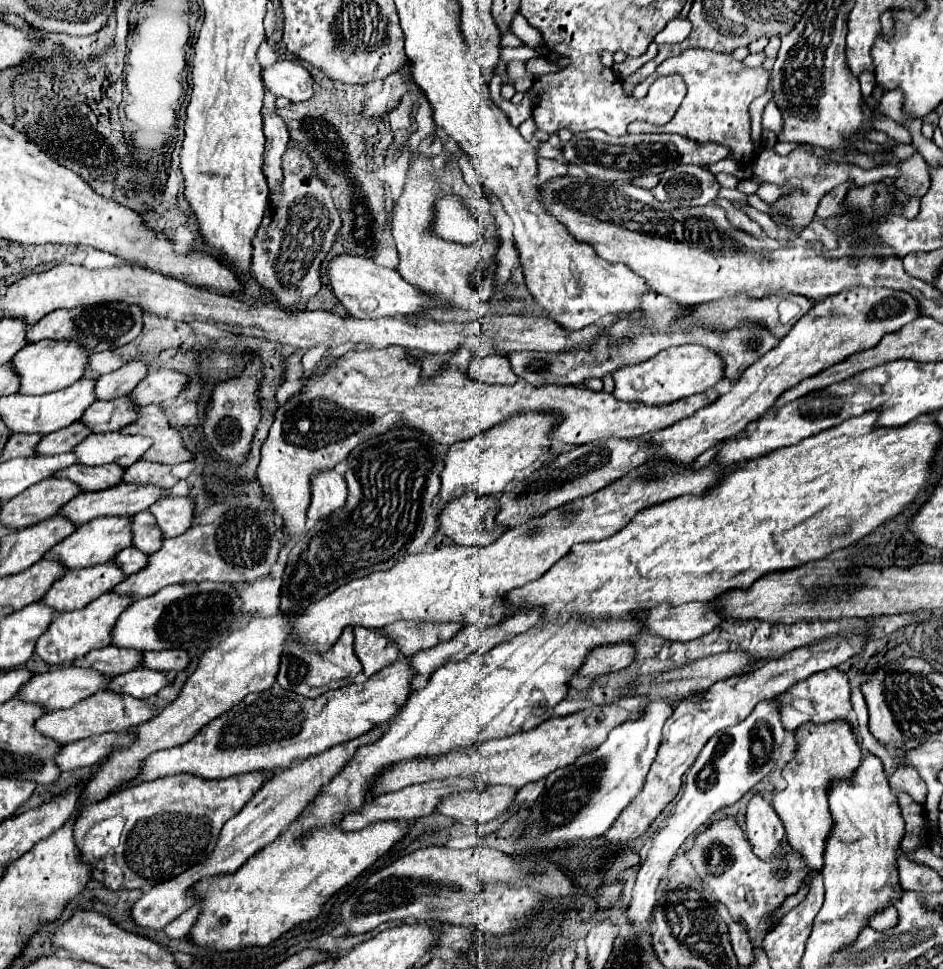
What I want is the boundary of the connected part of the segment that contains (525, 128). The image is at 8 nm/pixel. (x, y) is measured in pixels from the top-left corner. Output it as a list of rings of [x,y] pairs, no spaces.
[[[533,118],[525,120],[518,128],[523,138],[529,142],[533,147],[539,146],[539,141],[534,137],[534,133],[537,130],[537,126]]]

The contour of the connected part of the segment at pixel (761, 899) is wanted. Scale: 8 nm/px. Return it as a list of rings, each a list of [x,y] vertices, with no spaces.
[[[725,817],[723,821],[713,823],[703,835],[699,835],[685,853],[691,865],[695,867],[695,873],[715,893],[715,897],[729,909],[729,915],[747,931],[749,941],[755,947],[761,947],[765,933],[773,929],[773,925],[767,919],[787,897],[797,893],[797,889],[801,887],[801,879],[807,873],[801,857],[793,853],[787,843],[783,845],[783,851],[785,851],[785,863],[789,867],[789,875],[785,879],[777,877],[777,873],[771,871],[769,863],[755,857],[737,821]]]

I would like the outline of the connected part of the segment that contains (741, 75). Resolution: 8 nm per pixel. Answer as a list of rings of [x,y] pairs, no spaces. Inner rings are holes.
[[[687,49],[677,57],[669,57],[665,59],[653,75],[649,75],[645,81],[641,81],[635,87],[633,97],[635,99],[643,99],[649,91],[649,85],[661,77],[661,75],[669,75],[669,73],[679,73],[687,85],[687,95],[679,107],[679,111],[675,113],[673,121],[669,121],[667,125],[651,125],[645,127],[645,123],[631,123],[629,125],[629,133],[641,133],[641,131],[649,131],[649,133],[675,133],[681,135],[685,139],[697,141],[697,143],[717,143],[717,145],[725,145],[731,151],[731,157],[741,163],[747,165],[755,159],[757,151],[755,151],[755,143],[751,139],[751,119],[749,119],[749,105],[753,99],[757,99],[759,95],[765,93],[767,83],[769,83],[769,71],[765,67],[745,67],[741,61],[733,59],[731,53],[713,53],[707,49]]]

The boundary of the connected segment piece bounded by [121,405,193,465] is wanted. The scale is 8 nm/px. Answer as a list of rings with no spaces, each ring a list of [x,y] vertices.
[[[145,405],[141,407],[139,421],[127,425],[121,429],[121,433],[127,435],[149,435],[153,437],[153,447],[143,455],[147,461],[161,461],[169,465],[177,465],[183,461],[191,461],[193,453],[187,451],[187,447],[181,441],[181,435],[177,433],[175,425],[169,423],[167,415],[163,413],[161,405]]]

